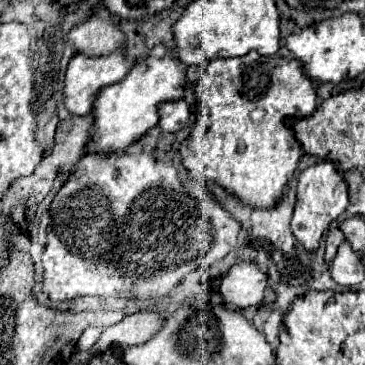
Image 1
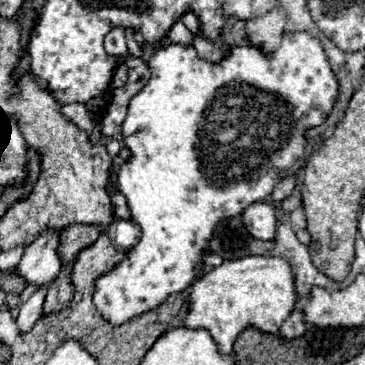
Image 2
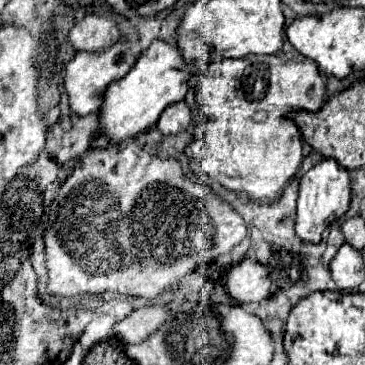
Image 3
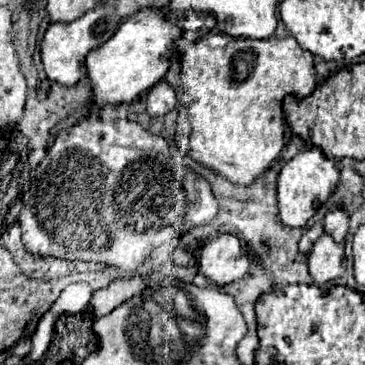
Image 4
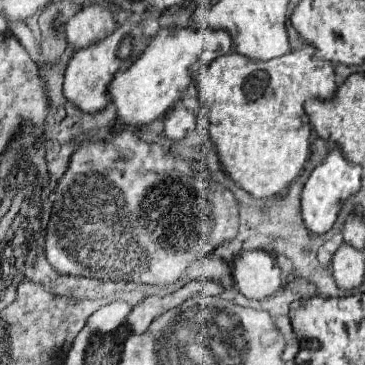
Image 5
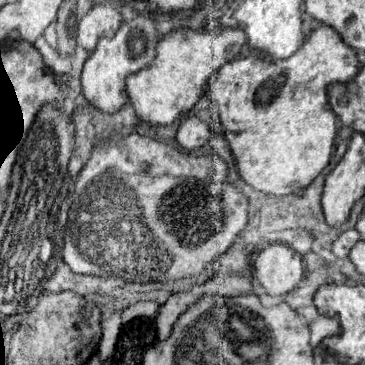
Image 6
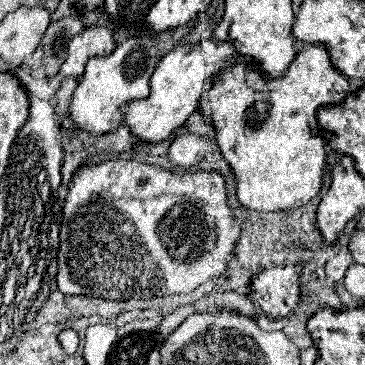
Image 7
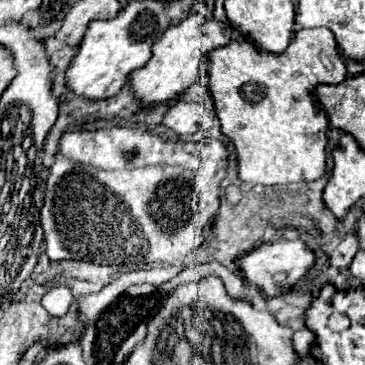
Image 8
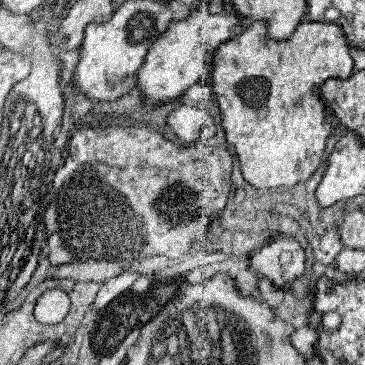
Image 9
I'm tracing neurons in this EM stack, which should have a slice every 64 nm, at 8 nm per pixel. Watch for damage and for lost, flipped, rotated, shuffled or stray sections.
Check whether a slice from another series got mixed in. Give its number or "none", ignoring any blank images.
2

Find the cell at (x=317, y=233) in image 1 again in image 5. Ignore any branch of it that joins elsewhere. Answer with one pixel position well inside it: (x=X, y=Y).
(x=335, y=181)

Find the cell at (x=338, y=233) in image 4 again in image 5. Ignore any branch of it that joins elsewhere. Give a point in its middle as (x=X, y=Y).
(x=355, y=232)

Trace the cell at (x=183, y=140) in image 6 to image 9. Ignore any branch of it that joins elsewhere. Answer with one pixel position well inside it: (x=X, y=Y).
(x=191, y=124)

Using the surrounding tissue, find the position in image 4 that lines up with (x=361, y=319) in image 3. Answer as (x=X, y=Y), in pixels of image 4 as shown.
(x=333, y=313)

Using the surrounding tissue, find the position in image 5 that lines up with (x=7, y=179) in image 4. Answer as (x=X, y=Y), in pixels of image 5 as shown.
(x=26, y=209)

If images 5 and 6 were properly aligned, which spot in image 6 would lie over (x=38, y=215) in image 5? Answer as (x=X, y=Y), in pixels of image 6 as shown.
(x=54, y=224)

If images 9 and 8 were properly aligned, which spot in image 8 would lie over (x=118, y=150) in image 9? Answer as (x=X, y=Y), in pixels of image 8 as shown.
(x=111, y=149)

